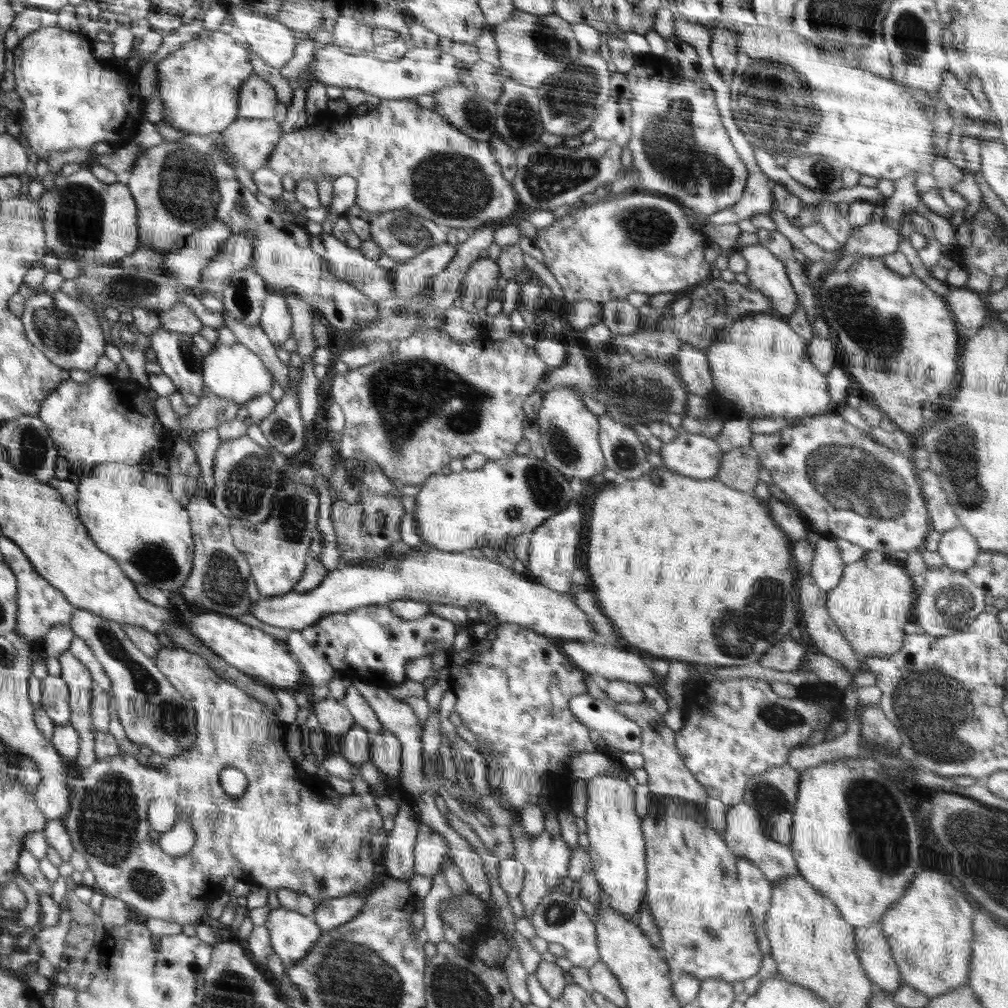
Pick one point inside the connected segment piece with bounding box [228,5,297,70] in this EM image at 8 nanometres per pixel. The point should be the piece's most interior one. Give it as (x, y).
(274, 43)

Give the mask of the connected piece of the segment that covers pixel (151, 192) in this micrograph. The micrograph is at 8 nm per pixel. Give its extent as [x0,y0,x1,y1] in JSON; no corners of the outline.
[125,140,220,255]

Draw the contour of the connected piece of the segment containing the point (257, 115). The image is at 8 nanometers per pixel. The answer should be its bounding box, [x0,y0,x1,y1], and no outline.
[238,73,278,119]

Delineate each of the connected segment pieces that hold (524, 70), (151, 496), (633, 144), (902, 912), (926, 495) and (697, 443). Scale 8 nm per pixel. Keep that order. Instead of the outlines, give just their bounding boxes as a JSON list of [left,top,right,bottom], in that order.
[[491,10,582,89],[76,463,194,592],[625,64,748,219],[881,870,974,998],[918,469,960,534],[659,431,723,479]]

